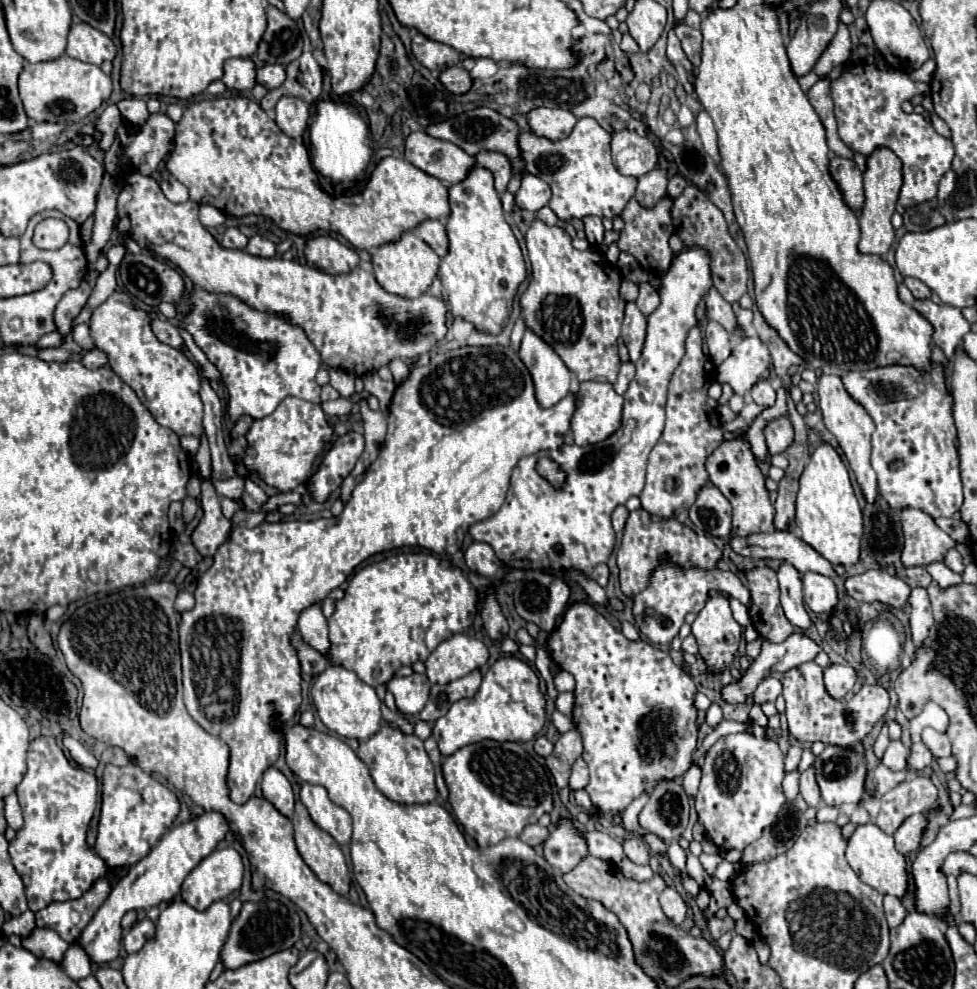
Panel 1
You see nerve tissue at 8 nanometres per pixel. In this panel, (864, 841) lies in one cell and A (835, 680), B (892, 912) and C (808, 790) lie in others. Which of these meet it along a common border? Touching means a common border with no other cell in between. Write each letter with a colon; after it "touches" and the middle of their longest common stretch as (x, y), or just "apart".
A: apart
B: touches (892, 895)
C: apart

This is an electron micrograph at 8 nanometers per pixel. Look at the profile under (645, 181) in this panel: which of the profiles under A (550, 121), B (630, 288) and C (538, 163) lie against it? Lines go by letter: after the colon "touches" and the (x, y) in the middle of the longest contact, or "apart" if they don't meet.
A: apart
B: apart
C: touches (635, 187)

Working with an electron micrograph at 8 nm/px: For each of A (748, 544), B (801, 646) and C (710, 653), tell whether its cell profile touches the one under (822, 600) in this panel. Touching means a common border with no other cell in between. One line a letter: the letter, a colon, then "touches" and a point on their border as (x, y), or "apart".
A: touches (820, 573)
B: apart
C: apart

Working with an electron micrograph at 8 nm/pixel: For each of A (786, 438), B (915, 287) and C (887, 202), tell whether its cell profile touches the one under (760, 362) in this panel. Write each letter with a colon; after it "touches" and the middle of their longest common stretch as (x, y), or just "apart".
A: apart
B: apart
C: apart

